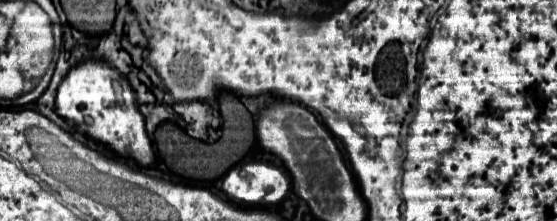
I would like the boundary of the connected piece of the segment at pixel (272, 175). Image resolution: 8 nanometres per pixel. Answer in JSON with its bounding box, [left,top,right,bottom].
[222,163,290,205]

